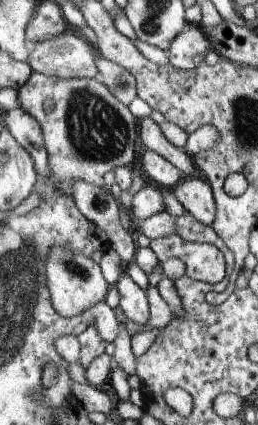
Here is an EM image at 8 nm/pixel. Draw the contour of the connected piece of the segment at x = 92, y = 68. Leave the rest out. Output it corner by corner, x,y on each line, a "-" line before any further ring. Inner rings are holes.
60,33
55,37
29,45
28,64
33,70
46,76
62,78
101,79
97,70
96,57
98,48
87,39
75,33

